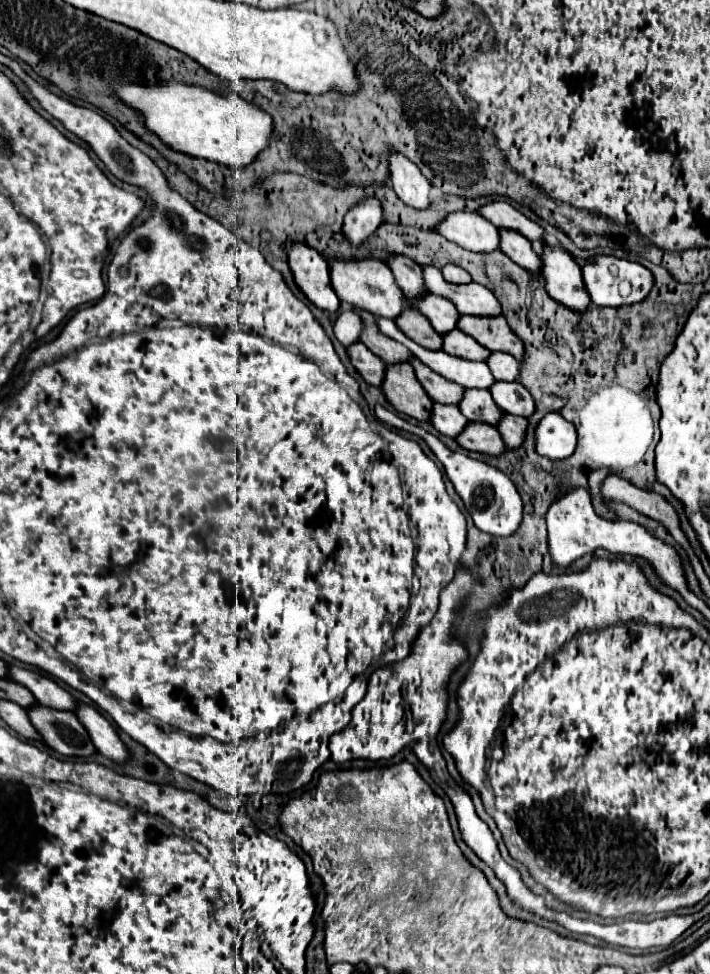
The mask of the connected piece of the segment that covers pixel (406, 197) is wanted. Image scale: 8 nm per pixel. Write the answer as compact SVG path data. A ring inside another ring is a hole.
M398 152L390 154L388 162L390 162L390 182L392 182L396 196L406 206L412 206L416 210L430 208L432 184L422 176L418 166Z

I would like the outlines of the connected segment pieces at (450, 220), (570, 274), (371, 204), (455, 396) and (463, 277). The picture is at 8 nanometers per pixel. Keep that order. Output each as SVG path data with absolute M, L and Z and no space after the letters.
M454 212L438 224L436 232L470 252L490 254L500 248L500 230L480 214Z
M546 246L542 260L544 260L542 278L546 280L546 290L550 298L560 302L568 310L576 312L590 310L592 300L584 290L580 266L578 262L574 262L572 254L556 246Z
M368 198L344 216L344 238L352 246L360 246L382 224L382 208L376 198Z
M412 358L410 364L414 366L414 372L418 376L418 382L422 384L422 388L426 390L426 394L440 404L460 404L460 398L464 396L464 388L456 386L454 382L448 382L446 378L434 374L432 370L428 370L428 366L424 366L420 360Z
M446 264L442 268L442 276L450 284L470 284L472 282L472 276L468 272L464 272L464 268L454 266L454 264Z

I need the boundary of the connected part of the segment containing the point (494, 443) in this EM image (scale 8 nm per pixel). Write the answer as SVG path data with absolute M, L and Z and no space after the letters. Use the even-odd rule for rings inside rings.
M470 422L464 432L456 438L456 442L470 452L480 452L488 456L500 456L504 454L506 446L500 438L500 432L494 426L488 426L484 422Z

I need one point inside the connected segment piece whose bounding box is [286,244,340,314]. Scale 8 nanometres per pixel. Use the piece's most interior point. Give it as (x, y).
(312, 273)

